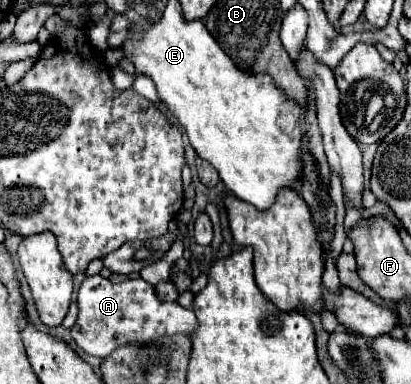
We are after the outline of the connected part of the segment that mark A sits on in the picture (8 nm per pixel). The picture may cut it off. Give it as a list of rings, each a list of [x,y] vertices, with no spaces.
[[[101,275],[85,277],[77,297],[79,317],[71,329],[75,343],[89,355],[107,357],[117,347],[127,343],[147,345],[153,339],[185,333],[191,335],[197,329],[197,317],[191,309],[181,307],[179,303],[161,301],[153,285],[143,279],[127,279],[123,283],[111,283]]]

